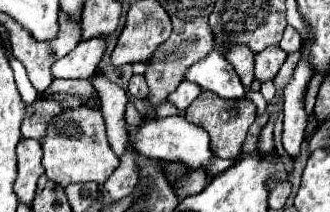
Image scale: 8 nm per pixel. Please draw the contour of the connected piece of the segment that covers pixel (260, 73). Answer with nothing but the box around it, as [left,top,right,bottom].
[255,47,287,83]

